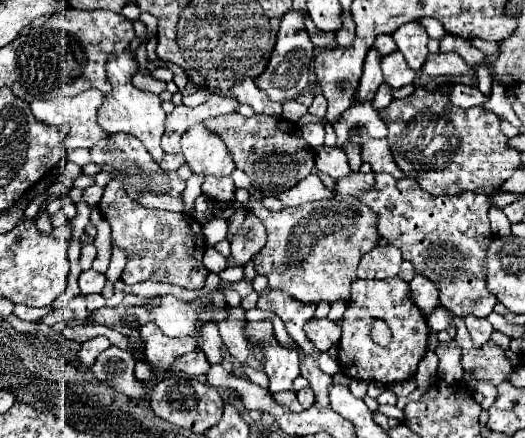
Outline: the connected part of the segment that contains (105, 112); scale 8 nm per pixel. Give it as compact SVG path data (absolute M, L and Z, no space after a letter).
M127 50L125 54L113 56L107 62L107 78L113 86L113 90L105 96L105 102L99 110L99 124L103 126L103 130L107 134L133 134L135 138L139 138L143 142L143 146L149 150L149 154L153 156L155 162L161 162L165 152L161 150L161 134L165 130L165 112L161 108L161 98L153 96L149 92L141 92L131 84L131 76L137 74L137 64L135 58L131 56L131 52Z

